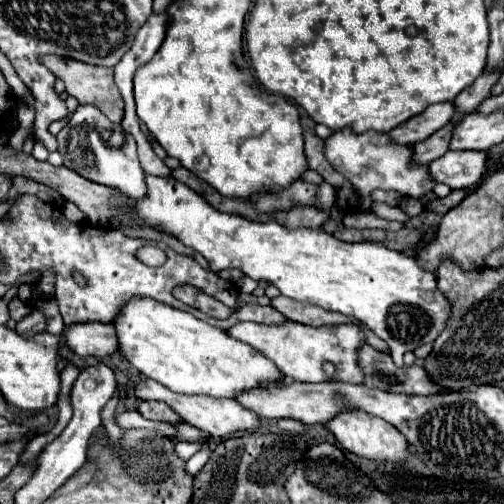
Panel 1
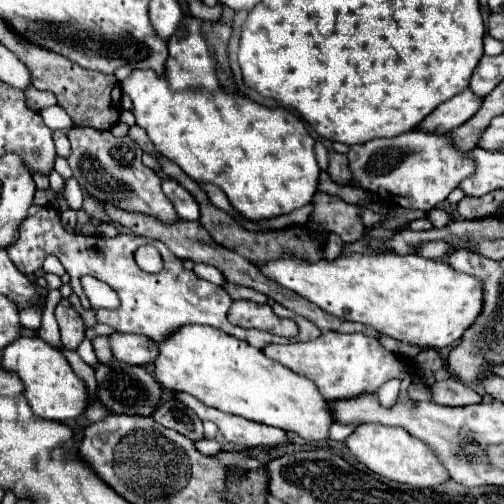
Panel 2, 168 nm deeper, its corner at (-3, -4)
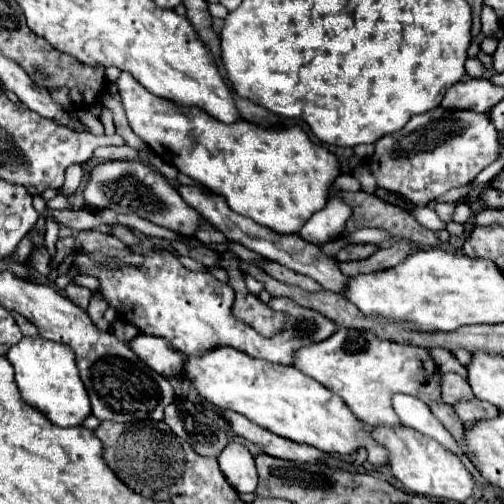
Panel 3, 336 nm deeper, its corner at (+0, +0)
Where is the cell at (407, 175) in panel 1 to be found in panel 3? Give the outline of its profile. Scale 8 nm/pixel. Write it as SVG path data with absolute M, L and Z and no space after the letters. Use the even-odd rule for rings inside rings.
M437 107L427 113L413 115L403 131L381 137L375 143L375 161L371 161L371 171L379 187L399 193L423 207L427 201L439 199L449 189L471 183L497 157L499 133L493 127L489 113Z

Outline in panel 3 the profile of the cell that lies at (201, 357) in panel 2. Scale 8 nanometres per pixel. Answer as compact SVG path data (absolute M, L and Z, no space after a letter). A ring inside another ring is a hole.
M219 347L203 357L187 357L181 377L189 379L197 387L199 395L215 407L237 411L285 439L337 455L349 455L365 449L367 461L373 467L385 467L389 461L385 447L381 447L373 439L371 429L361 425L349 407L345 407L345 401L295 367L251 359L237 349Z

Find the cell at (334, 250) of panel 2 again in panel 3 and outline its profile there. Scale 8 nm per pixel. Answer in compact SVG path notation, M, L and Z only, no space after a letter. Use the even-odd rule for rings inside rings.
M179 185L177 191L185 199L185 203L189 203L193 209L197 209L229 241L241 243L243 247L247 247L247 249L251 249L251 251L267 257L269 261L277 261L277 263L289 267L295 273L301 273L301 275L307 275L307 277L315 279L325 289L329 289L333 293L339 293L339 295L345 295L345 283L349 283L349 279L339 271L337 261L333 257L325 257L315 243L303 241L297 235L279 235L279 233L273 233L269 227L257 225L253 219L243 217L243 215L231 211L229 205L227 205L227 201L221 195L217 195L213 191L203 191L203 187L199 187L199 185Z

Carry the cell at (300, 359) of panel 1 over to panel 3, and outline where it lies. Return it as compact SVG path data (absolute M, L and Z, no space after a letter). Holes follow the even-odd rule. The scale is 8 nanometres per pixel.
M341 327L329 339L301 347L295 353L295 367L339 395L369 429L401 425L391 405L395 393L419 397L427 405L441 401L441 371L435 365L431 351L379 339L371 331Z

